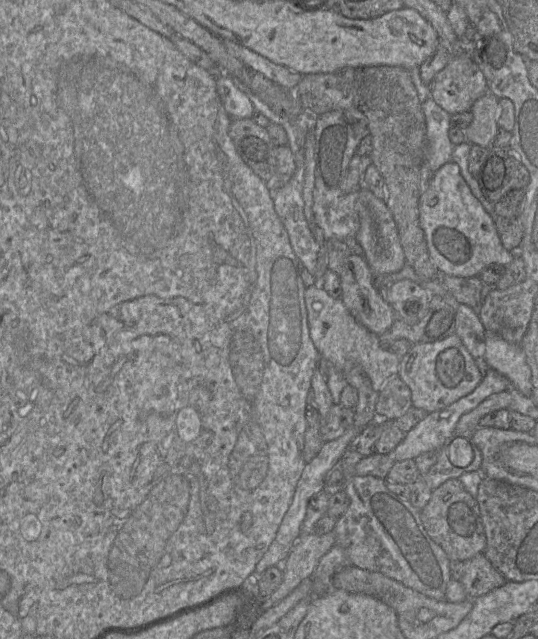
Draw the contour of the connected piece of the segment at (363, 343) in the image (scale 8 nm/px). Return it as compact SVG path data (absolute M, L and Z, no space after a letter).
M319 284L306 288L304 298L309 334L320 359L327 360L341 372L360 365L376 392L379 392L391 377L398 375L400 358L390 349L382 347L378 335L361 325L340 298L331 297Z

